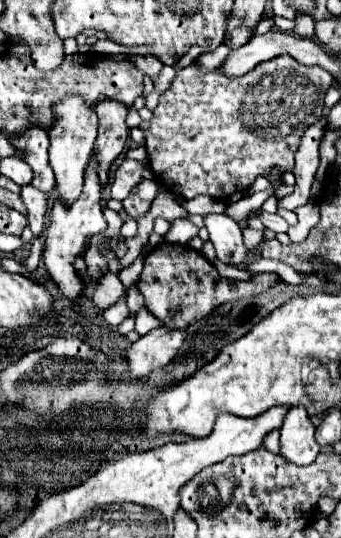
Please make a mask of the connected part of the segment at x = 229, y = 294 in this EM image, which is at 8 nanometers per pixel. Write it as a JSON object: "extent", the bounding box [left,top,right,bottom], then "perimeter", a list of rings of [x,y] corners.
{"extent":[136,241,280,331],"perimeter":[[[164,241],[146,255],[144,269],[136,287],[144,297],[144,307],[154,317],[158,317],[166,329],[174,331],[174,329],[186,329],[188,325],[196,323],[198,319],[212,313],[216,307],[224,303],[260,297],[278,281],[280,277],[276,273],[254,275],[252,279],[246,279],[246,281],[222,279],[216,267],[202,253],[186,245],[172,245]]]}

